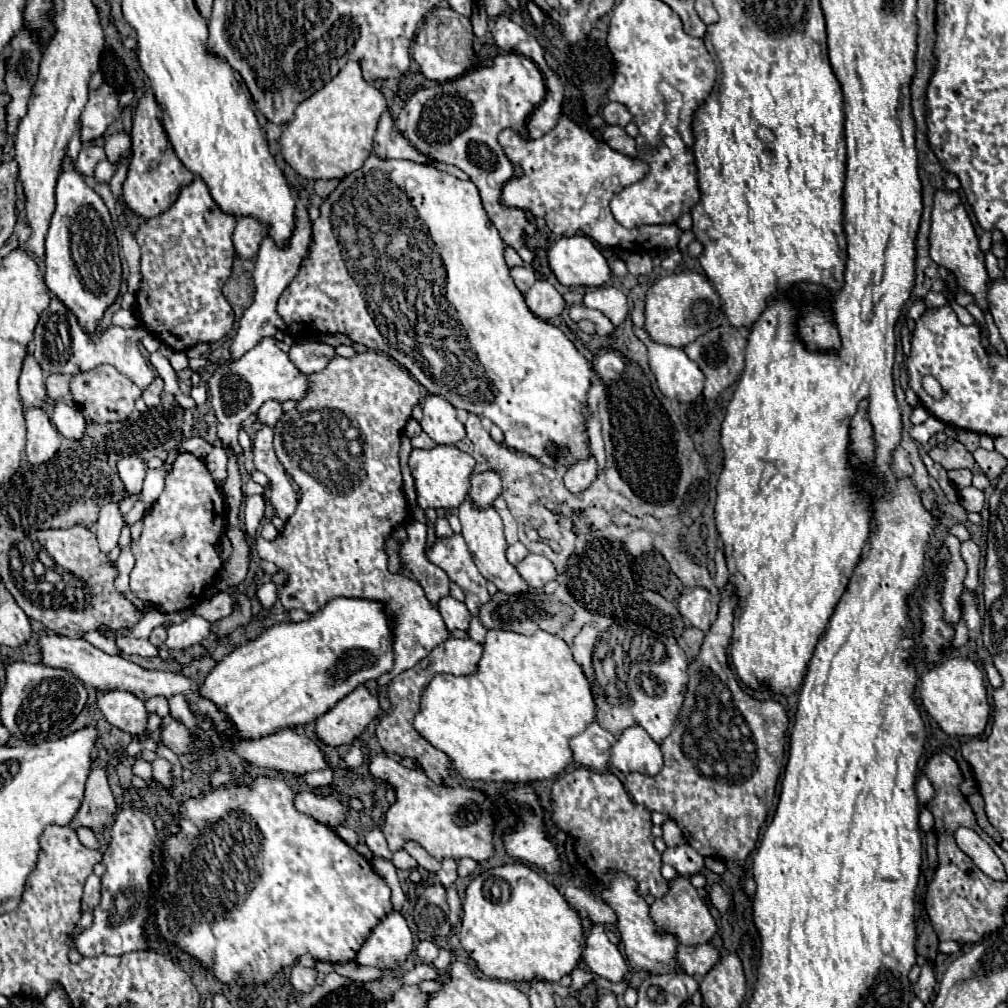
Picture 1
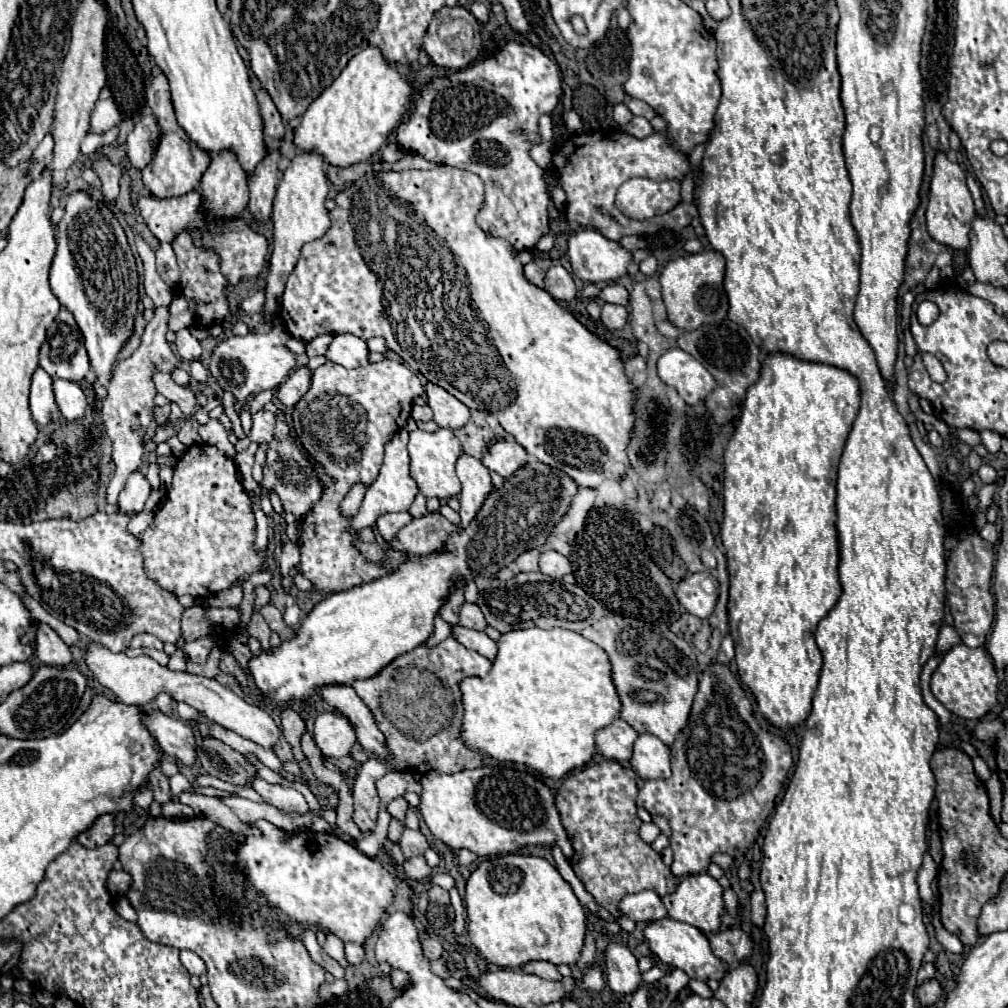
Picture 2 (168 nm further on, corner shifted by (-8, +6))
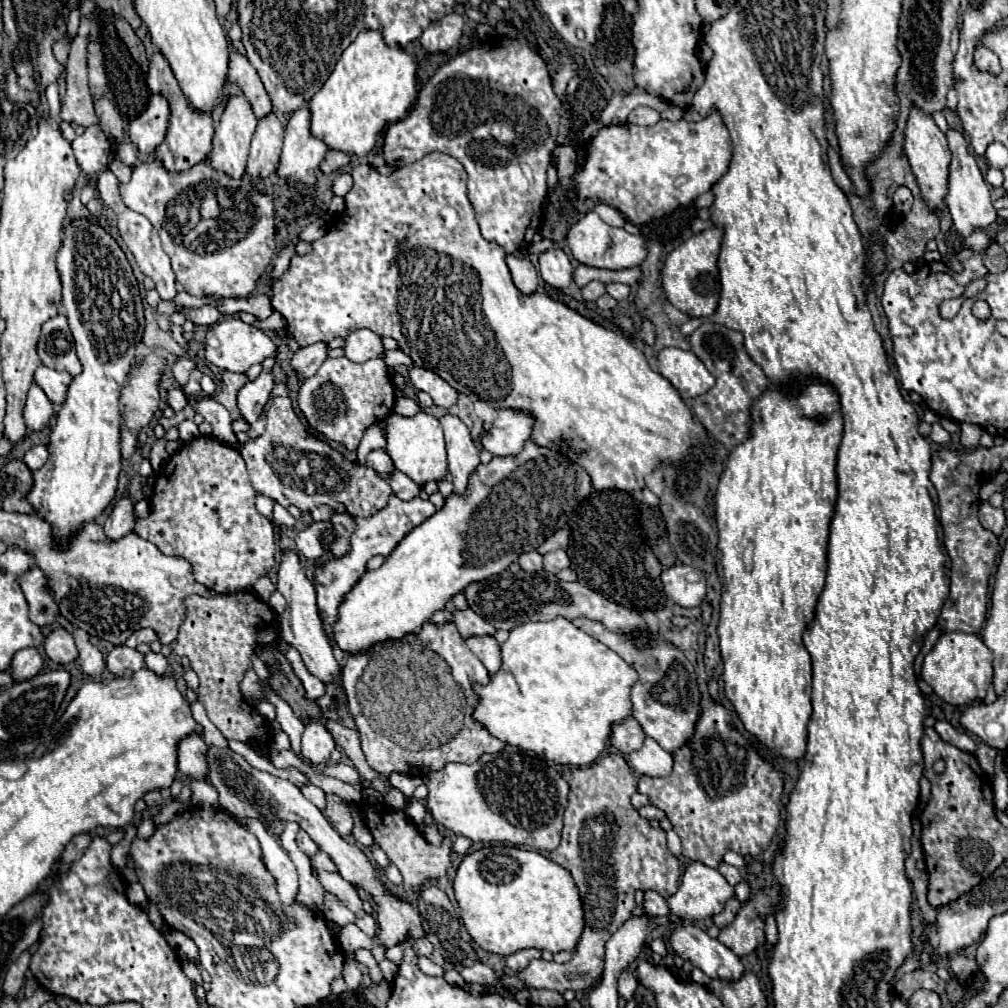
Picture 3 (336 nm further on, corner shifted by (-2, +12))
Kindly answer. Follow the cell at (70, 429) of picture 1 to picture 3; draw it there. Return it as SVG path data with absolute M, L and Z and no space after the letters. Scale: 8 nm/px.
M38 366L34 374L34 382L46 392L46 396L54 404L64 404L64 396L68 392L68 384L72 382L72 376L68 372L58 372L46 366Z

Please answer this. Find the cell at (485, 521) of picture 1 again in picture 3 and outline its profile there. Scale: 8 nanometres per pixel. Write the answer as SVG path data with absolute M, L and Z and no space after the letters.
M444 416L440 418L440 424L444 428L446 436L446 450L448 450L448 468L452 474L454 494L462 496L466 492L468 476L476 470L480 464L478 448L474 446L468 428L462 424L456 416Z

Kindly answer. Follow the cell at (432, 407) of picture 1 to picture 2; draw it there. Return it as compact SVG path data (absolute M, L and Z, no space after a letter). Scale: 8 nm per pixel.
M426 382L426 402L434 412L434 422L442 428L462 428L470 420L470 410L444 388Z

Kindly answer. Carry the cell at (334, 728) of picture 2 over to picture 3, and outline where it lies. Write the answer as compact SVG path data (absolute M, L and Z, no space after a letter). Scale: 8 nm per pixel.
M306 724L302 734L302 758L306 756L312 764L324 764L330 752L336 748L334 736L322 724Z

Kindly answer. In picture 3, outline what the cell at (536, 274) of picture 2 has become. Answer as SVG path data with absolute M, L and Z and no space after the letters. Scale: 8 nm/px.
M508 254L506 262L508 262L508 268L512 272L512 280L514 280L516 288L524 294L536 292L536 288L538 288L538 270L530 262L530 258L518 258L514 254Z

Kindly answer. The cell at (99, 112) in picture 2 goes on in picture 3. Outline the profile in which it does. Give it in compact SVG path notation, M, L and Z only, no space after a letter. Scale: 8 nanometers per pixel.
M100 124L88 126L86 132L72 142L74 156L78 160L78 166L84 174L94 176L96 172L102 172L108 168L110 160L110 146L108 140L100 128Z

